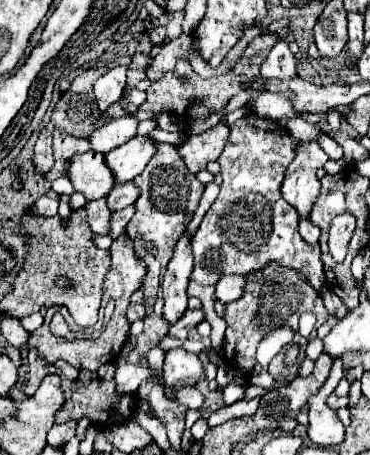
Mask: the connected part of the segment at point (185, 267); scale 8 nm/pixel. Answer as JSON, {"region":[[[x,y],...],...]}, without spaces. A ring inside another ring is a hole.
{"region":[[[185,231],[175,249],[169,265],[163,273],[163,317],[175,323],[187,309],[187,283],[193,271],[193,253],[191,253],[191,233]]]}

